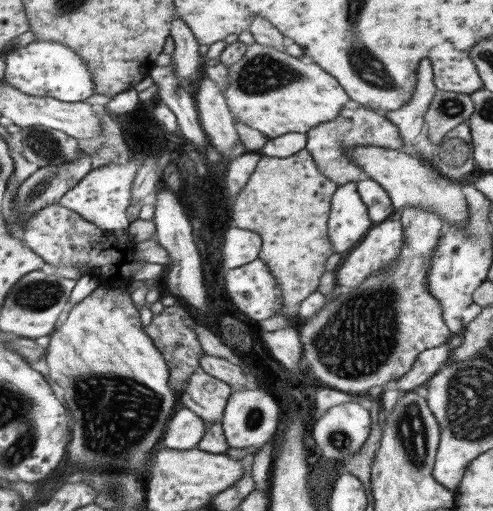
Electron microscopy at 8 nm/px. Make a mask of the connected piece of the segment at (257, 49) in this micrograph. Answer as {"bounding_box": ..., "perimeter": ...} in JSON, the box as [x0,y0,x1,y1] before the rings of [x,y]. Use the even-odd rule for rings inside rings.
{"bounding_box":[226,42,350,139],"perimeter":[[[254,42],[247,48],[247,54],[239,62],[229,66],[230,86],[226,94],[230,109],[237,122],[249,126],[274,139],[291,132],[309,132],[311,128],[337,119],[343,106],[349,102],[350,94],[331,73],[325,72],[319,64],[302,58],[289,56],[286,52]]]}

